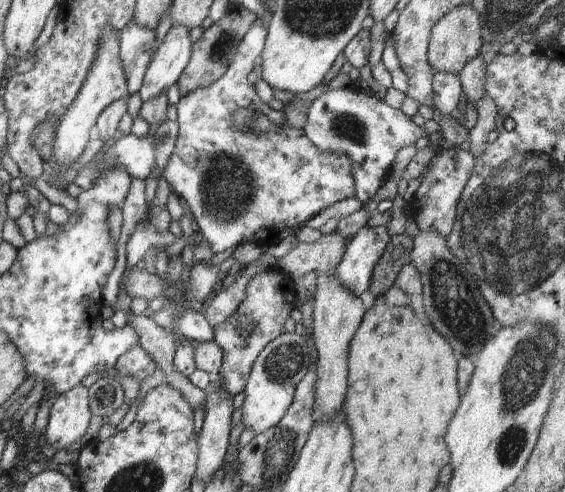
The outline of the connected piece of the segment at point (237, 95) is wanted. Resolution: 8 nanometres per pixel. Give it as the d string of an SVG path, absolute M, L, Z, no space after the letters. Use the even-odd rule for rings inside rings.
M257 18L238 44L227 72L213 84L181 96L176 104L178 137L170 161L166 168L159 171L169 182L171 190L183 197L187 206L191 208L199 230L209 242L214 254L223 252L234 244L246 242L257 242L267 247L277 244L283 238L295 235L307 220L311 220L321 210L354 196L354 180L350 174L351 159L347 155L320 151L305 136L303 130L286 126L286 114L271 109L267 103L261 101L255 93L254 85L247 81L255 60L262 54L267 33L266 26ZM237 109L259 111L268 116L269 120L280 123L281 130L268 130L259 134L241 132L232 121L233 113Z

